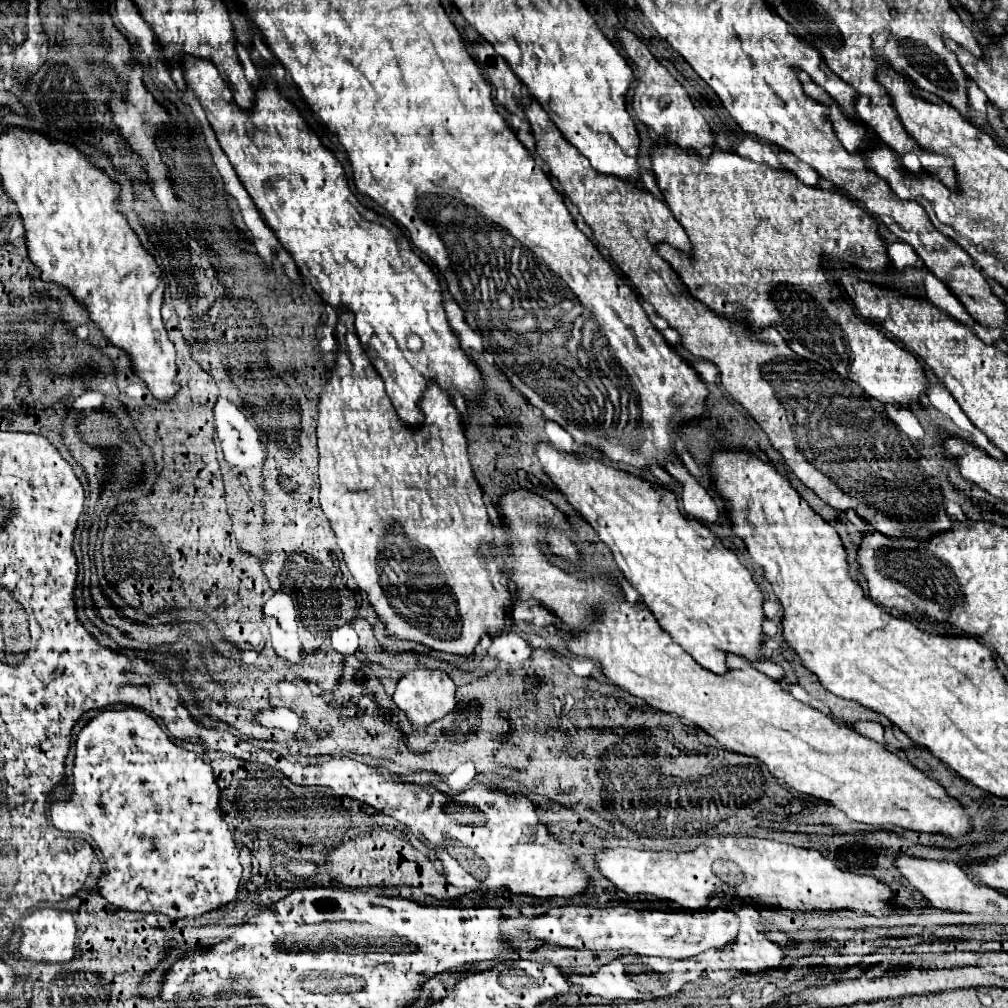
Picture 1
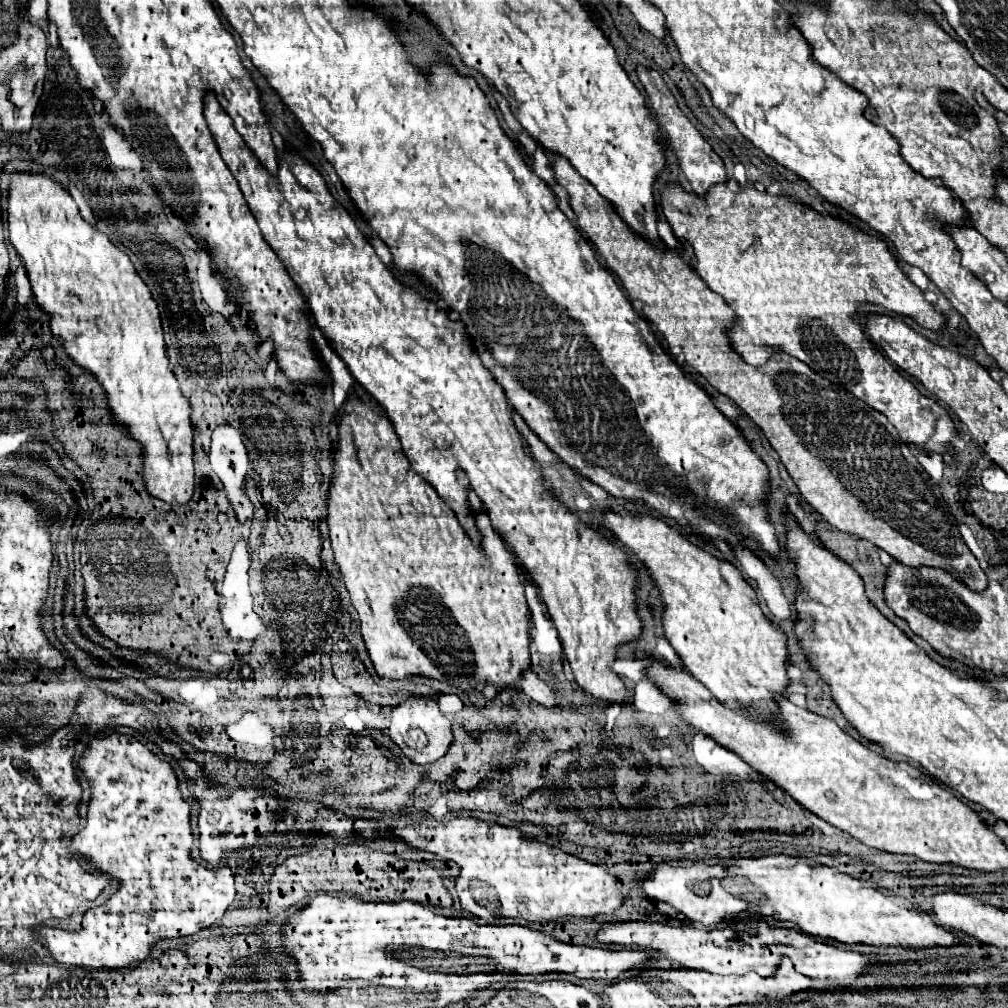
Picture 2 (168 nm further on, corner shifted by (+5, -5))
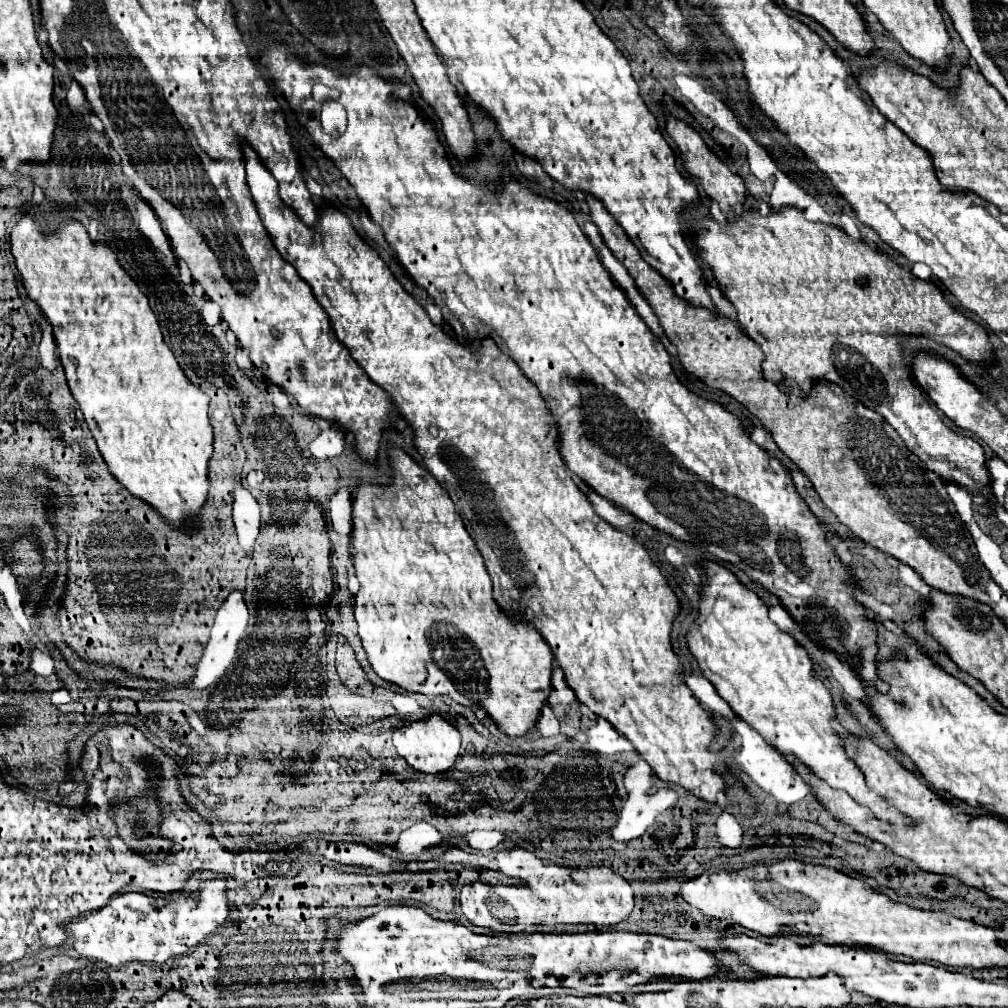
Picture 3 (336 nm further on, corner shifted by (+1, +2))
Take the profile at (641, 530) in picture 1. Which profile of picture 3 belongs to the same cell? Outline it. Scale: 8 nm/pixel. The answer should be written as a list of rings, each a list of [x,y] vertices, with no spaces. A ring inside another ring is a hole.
[[[705,561],[703,565],[705,565],[707,587],[703,587],[703,591],[701,591],[699,619],[687,635],[689,649],[691,649],[693,657],[697,659],[699,667],[703,669],[703,675],[715,685],[717,693],[729,703],[733,713],[737,713],[737,717],[741,717],[745,723],[749,723],[775,751],[779,751],[781,755],[793,755],[801,765],[805,765],[813,775],[823,779],[829,787],[843,789],[857,803],[869,807],[875,813],[875,817],[879,817],[891,825],[915,825],[913,819],[899,813],[887,799],[883,799],[881,795],[873,793],[867,787],[861,769],[845,753],[843,741],[841,741],[839,733],[835,731],[835,727],[831,725],[831,721],[835,721],[835,717],[837,717],[831,693],[821,681],[817,681],[817,677],[813,673],[813,663],[811,663],[807,651],[803,647],[799,647],[791,635],[783,633],[769,619],[767,607],[763,605],[763,601],[753,591],[743,587],[729,569],[721,567],[719,563],[713,563],[713,561]]]

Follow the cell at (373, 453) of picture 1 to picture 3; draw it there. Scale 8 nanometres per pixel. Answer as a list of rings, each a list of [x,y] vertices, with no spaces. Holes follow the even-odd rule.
[[[391,447],[391,467],[395,471],[395,477],[393,477],[393,483],[389,487],[377,487],[377,485],[361,483],[357,487],[357,493],[355,493],[355,499],[353,499],[353,535],[351,535],[351,543],[357,551],[357,555],[355,555],[355,575],[361,583],[361,589],[355,595],[355,607],[353,609],[355,609],[355,619],[357,619],[357,625],[359,625],[359,635],[363,639],[363,649],[367,651],[367,659],[369,659],[373,671],[383,681],[389,681],[389,683],[401,687],[403,691],[423,693],[427,697],[449,695],[455,703],[461,703],[465,707],[477,705],[491,717],[491,721],[499,727],[499,731],[503,731],[509,737],[523,737],[537,723],[537,719],[541,715],[541,709],[547,705],[547,699],[549,699],[551,677],[553,677],[551,647],[525,621],[513,621],[511,617],[507,617],[499,609],[497,601],[491,597],[491,577],[489,577],[489,573],[483,565],[483,557],[479,557],[479,551],[475,549],[475,541],[465,531],[463,521],[457,515],[449,493],[445,489],[441,489],[441,485],[435,481],[435,477],[429,471],[421,469],[407,453],[403,453],[401,449],[393,449],[393,447]]]

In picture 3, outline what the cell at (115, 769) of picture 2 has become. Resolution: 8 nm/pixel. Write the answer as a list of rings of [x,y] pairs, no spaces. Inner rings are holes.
[[[207,881],[205,885],[209,887],[201,893],[185,895],[181,899],[153,899],[141,893],[125,893],[111,899],[99,913],[87,919],[75,919],[69,925],[69,931],[75,937],[75,951],[81,957],[97,959],[113,967],[131,961],[165,963],[173,955],[187,953],[219,929],[229,915],[225,881]]]

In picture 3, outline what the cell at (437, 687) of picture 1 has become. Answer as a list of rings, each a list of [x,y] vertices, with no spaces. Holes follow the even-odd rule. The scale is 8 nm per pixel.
[[[431,715],[425,721],[407,723],[407,725],[397,727],[393,731],[393,745],[399,753],[399,757],[403,757],[413,771],[441,775],[441,773],[447,773],[453,769],[455,759],[459,757],[461,735],[449,721],[445,721],[439,715]]]

